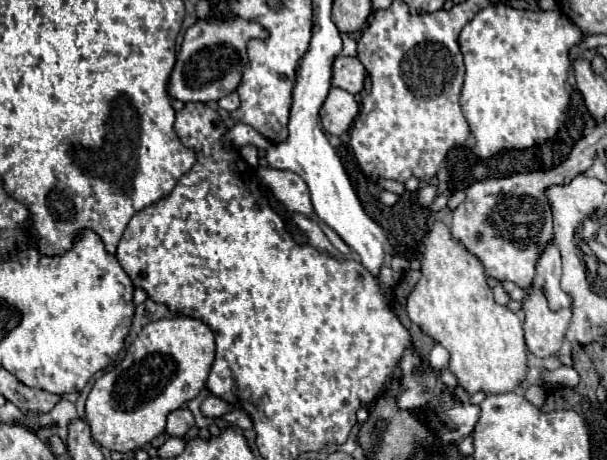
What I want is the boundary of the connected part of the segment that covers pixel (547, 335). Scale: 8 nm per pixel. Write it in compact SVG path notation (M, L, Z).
M535 285L529 289L529 297L523 301L525 311L525 341L527 349L535 357L553 357L563 339L567 323L571 321L571 309L551 311L543 291Z

